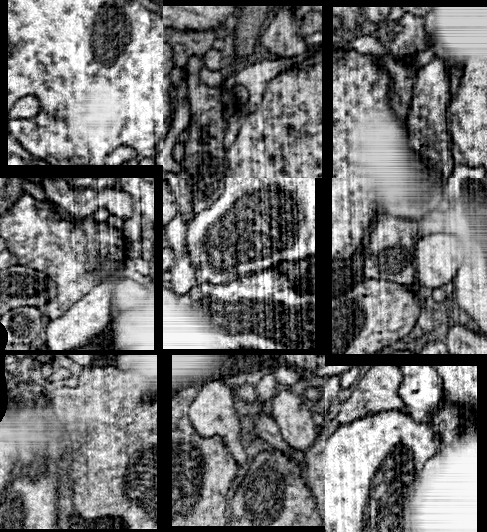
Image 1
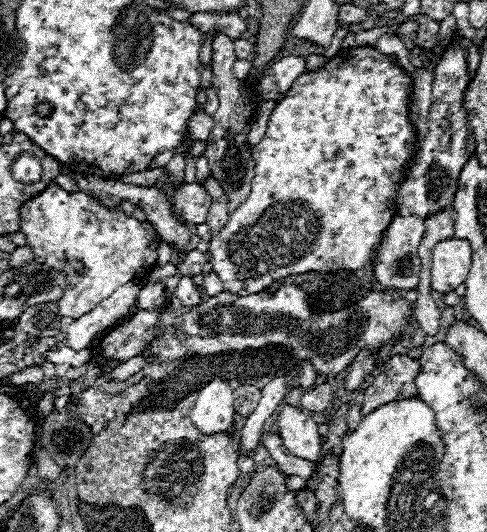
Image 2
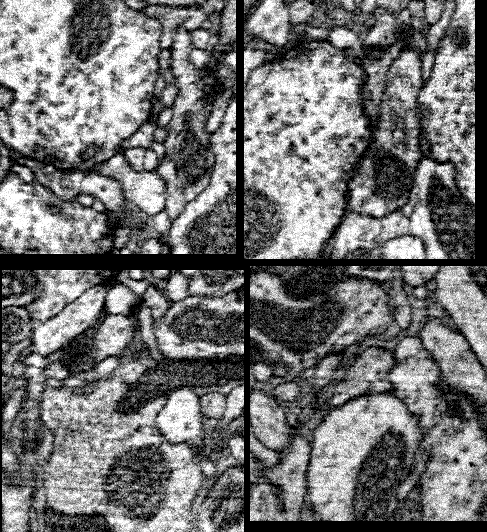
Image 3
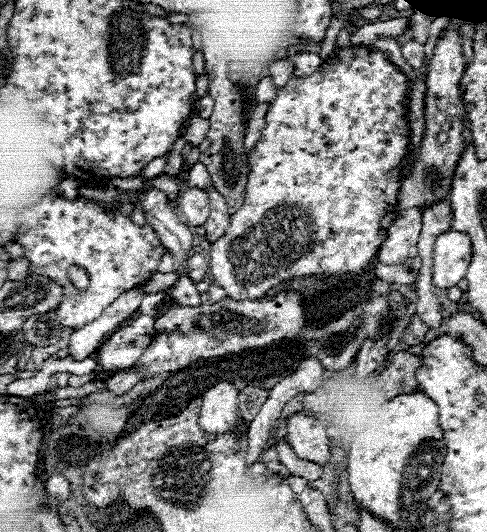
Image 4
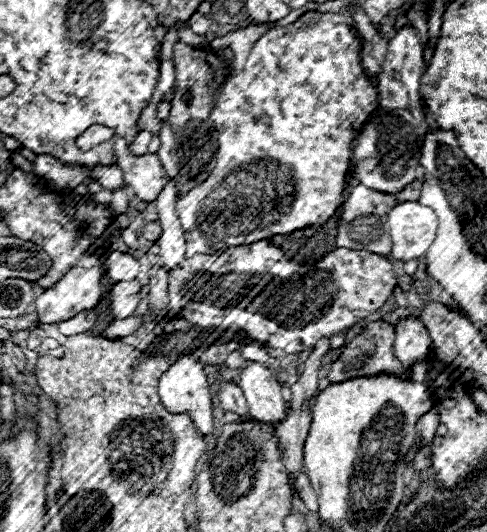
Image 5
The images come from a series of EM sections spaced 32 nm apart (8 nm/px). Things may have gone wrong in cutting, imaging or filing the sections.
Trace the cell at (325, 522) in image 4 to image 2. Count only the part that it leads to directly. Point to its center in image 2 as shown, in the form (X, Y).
(307, 502)

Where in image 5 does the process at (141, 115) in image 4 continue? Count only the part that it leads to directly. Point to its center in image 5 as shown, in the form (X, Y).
(83, 54)

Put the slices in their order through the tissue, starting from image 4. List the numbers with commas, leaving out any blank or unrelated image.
4, 2, 3, 1, 5

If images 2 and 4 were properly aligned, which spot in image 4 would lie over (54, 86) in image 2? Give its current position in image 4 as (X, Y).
(49, 95)

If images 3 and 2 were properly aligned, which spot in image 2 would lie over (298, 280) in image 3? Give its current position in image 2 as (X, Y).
(327, 289)

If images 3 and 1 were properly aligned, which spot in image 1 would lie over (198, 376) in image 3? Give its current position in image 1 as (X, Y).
(228, 366)

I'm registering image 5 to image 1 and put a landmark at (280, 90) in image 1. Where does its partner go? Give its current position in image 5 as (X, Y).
(265, 52)

